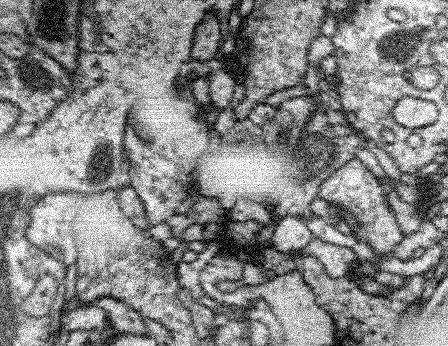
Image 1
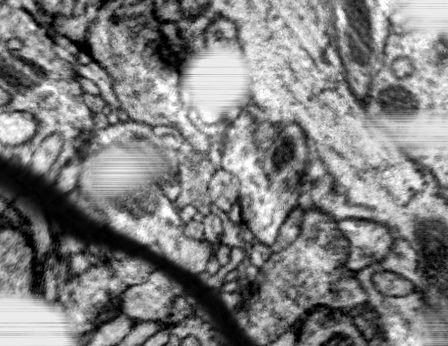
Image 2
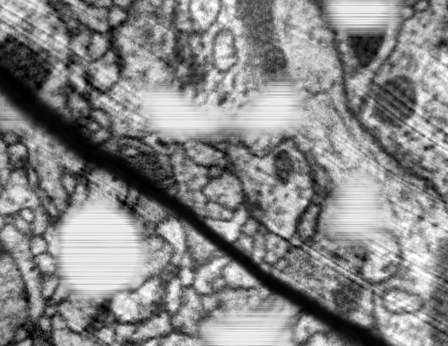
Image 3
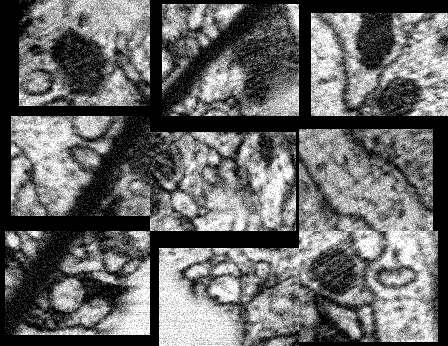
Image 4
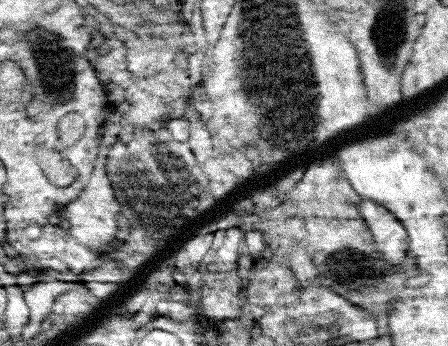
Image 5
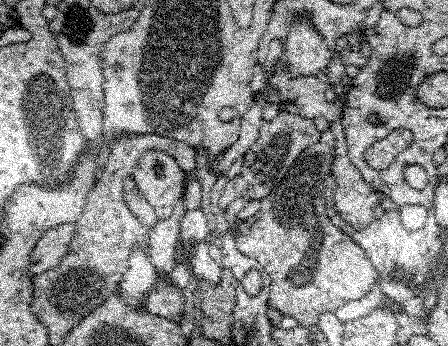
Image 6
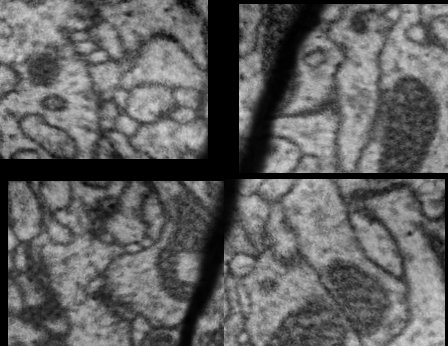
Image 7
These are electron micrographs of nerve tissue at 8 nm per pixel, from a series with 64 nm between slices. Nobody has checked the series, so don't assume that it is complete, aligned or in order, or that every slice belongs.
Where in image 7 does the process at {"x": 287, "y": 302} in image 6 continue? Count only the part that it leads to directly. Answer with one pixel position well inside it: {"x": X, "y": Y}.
{"x": 167, "y": 277}

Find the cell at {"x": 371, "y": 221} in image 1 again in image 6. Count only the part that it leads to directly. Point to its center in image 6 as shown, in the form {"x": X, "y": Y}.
{"x": 355, "y": 199}

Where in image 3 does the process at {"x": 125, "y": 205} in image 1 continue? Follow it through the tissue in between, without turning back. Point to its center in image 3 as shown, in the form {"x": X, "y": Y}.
{"x": 308, "y": 220}

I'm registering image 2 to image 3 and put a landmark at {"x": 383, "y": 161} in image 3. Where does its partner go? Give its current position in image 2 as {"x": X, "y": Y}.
{"x": 386, "y": 157}

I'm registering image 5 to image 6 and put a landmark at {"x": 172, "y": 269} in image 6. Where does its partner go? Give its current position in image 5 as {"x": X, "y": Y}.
{"x": 264, "y": 239}

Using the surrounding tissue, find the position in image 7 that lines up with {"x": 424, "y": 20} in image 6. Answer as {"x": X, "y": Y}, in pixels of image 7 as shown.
{"x": 20, "y": 2}

